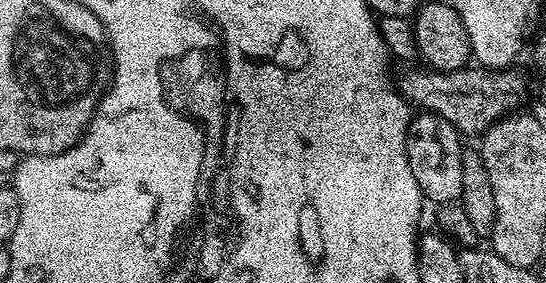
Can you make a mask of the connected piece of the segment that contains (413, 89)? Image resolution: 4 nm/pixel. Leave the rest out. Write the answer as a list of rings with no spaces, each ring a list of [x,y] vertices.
[[[429,68],[422,70],[406,70],[399,78],[396,78],[396,89],[407,102],[426,112],[433,112],[448,120],[457,128],[459,134],[469,136],[481,136],[490,129],[494,123],[507,117],[511,112],[517,111],[526,94],[526,82],[517,74],[517,69],[488,70],[485,68],[467,68],[457,70],[451,74],[440,74]]]

